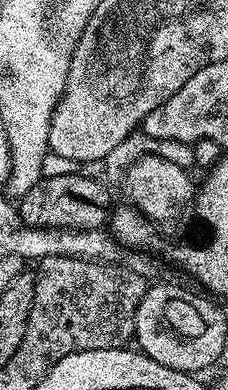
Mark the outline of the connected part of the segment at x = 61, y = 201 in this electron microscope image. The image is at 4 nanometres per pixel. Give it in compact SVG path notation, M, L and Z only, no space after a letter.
M47 174L17 200L18 215L29 227L38 227L41 231L92 231L105 228L111 207L110 195L106 192L107 184L102 183L86 175Z

